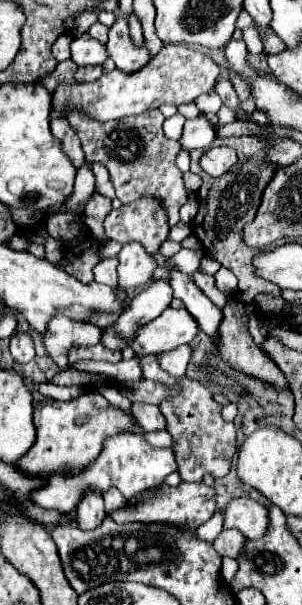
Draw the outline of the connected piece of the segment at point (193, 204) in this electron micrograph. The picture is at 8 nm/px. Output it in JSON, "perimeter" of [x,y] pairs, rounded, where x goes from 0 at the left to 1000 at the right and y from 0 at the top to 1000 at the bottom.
{"perimeter":[[[629,321],[619,334],[596,344],[596,364],[616,370],[632,370],[659,344],[659,336],[646,321]]]}

